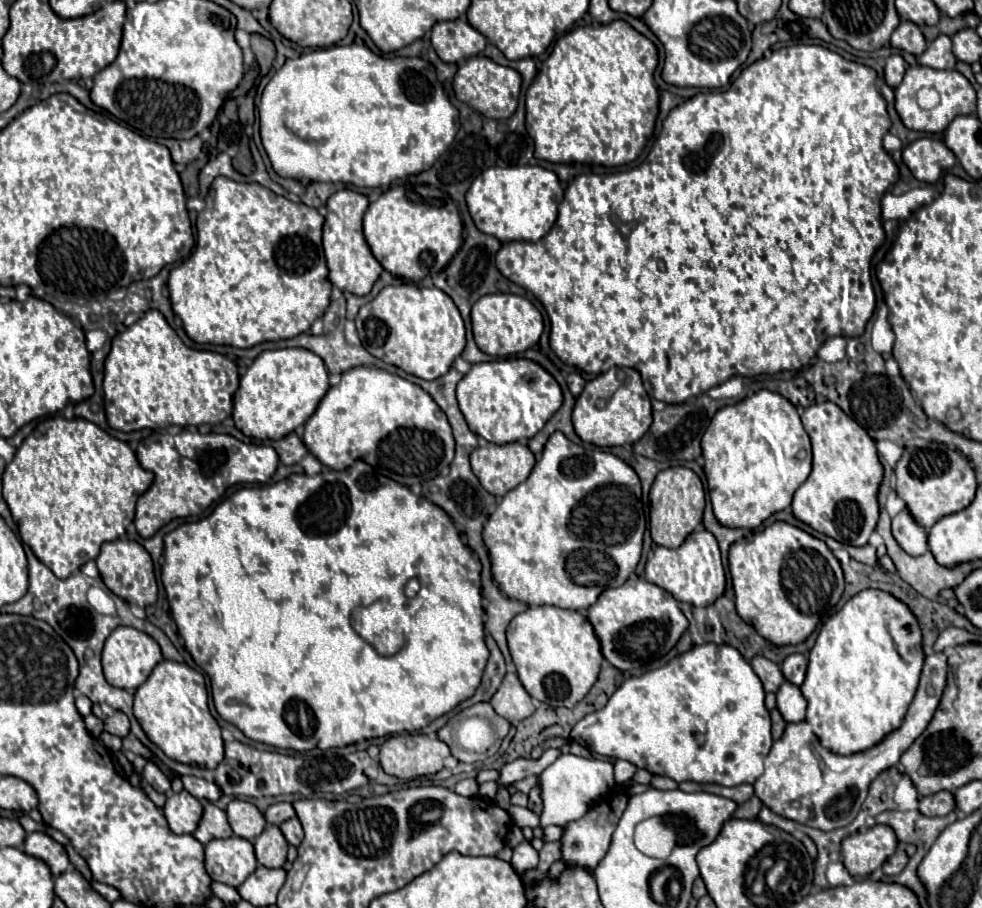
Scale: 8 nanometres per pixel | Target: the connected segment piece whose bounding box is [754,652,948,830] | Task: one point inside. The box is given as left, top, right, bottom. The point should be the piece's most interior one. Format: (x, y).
(803, 781)

